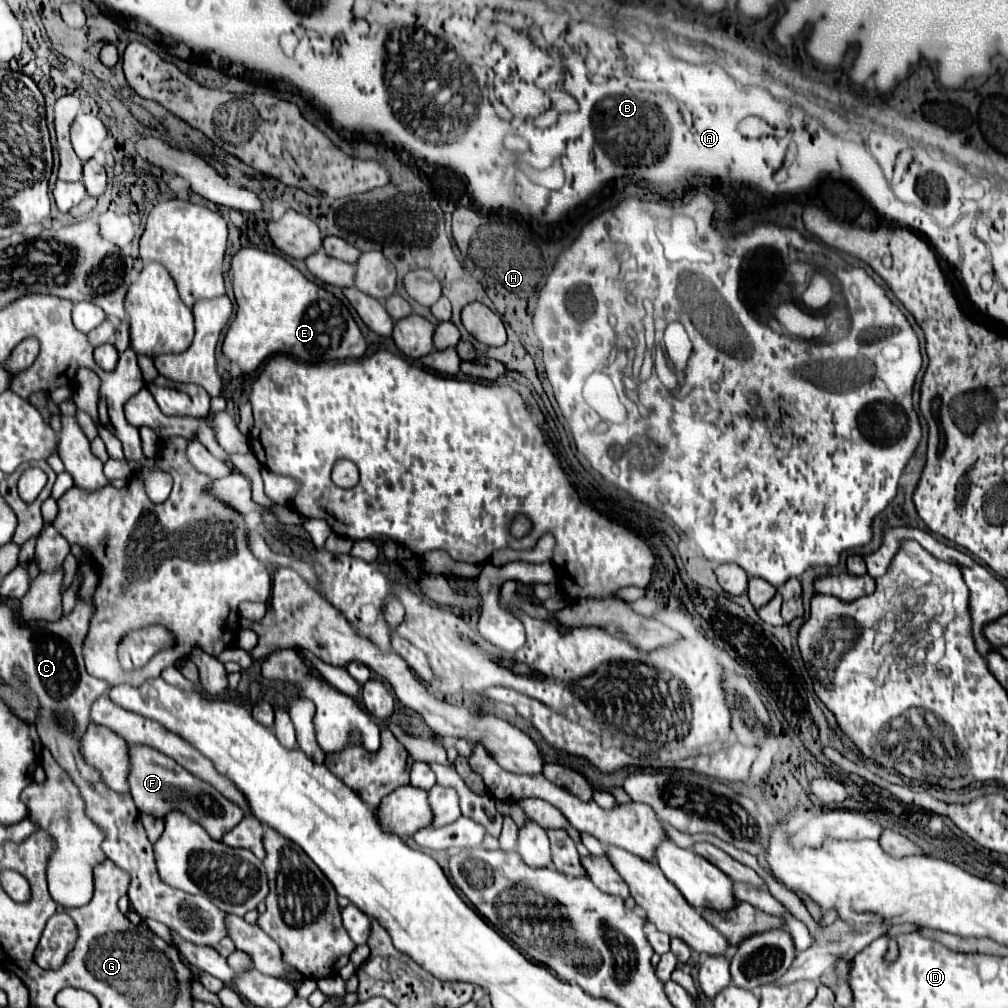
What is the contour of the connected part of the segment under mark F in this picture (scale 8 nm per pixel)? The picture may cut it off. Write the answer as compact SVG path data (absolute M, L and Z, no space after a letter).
M128 746L128 756L130 756L130 772L128 772L130 794L140 812L162 818L168 812L178 810L186 814L190 820L204 826L204 830L214 840L222 840L222 836L244 818L244 812L238 806L234 806L216 788L190 774L186 768L182 768L176 760L168 758L166 754L160 754L150 746Z

